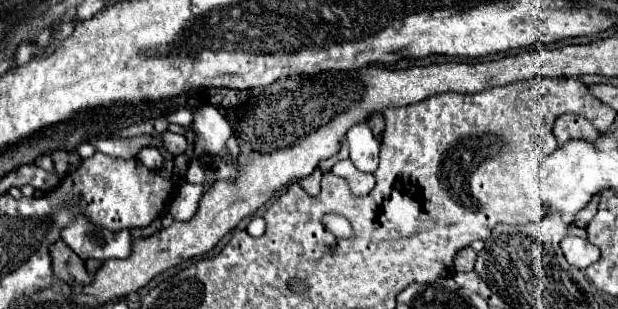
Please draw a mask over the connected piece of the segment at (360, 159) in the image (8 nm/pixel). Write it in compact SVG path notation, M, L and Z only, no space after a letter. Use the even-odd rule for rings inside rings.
M365 122L353 126L347 132L347 144L349 144L349 160L355 164L357 170L363 170L363 172L377 170L381 144Z

